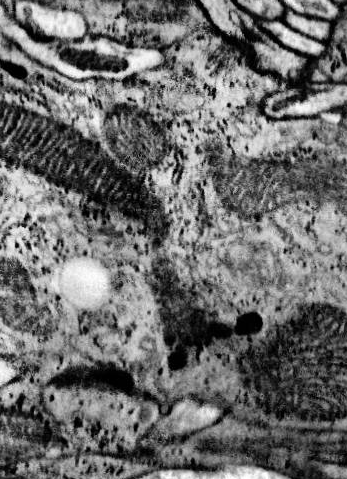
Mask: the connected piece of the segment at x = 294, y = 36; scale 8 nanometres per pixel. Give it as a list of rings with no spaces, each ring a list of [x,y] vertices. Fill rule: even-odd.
[[[258,21],[258,25],[268,31],[278,43],[282,43],[284,47],[296,51],[296,53],[302,53],[306,57],[312,57],[312,59],[318,59],[322,55],[326,55],[326,43],[322,41],[314,41],[298,31],[294,31],[292,27],[288,27],[284,21]]]

